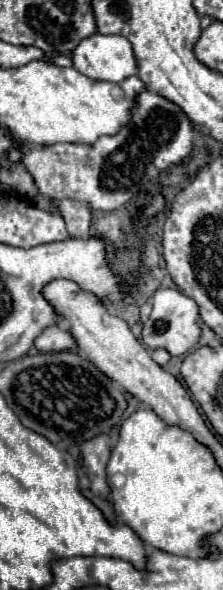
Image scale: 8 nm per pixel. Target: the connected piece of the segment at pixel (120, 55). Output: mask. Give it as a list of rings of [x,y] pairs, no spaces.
[[[97,31],[93,37],[81,39],[71,59],[77,71],[99,81],[121,83],[137,73],[131,43],[121,35],[103,35]]]

